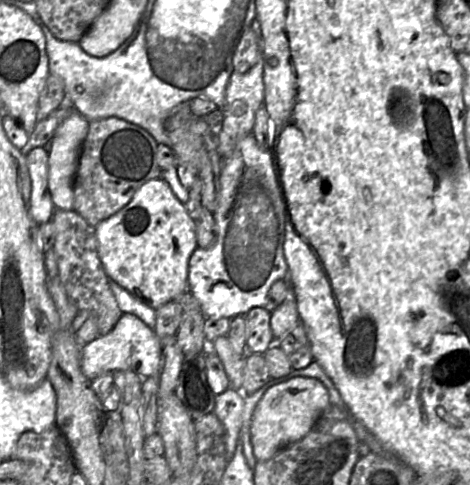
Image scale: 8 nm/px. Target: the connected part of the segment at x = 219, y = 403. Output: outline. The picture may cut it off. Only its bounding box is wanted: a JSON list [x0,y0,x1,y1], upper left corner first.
[213,388,244,460]

